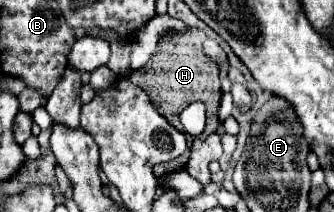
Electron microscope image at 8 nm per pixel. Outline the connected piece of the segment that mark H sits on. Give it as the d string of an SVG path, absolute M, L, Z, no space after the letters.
M190 28L186 34L174 34L174 36L164 36L162 38L162 48L158 50L158 58L154 66L144 68L144 70L134 70L130 74L132 82L142 86L156 110L166 116L170 124L178 128L178 114L192 102L202 102L206 106L206 132L212 134L218 126L218 106L222 98L220 90L220 80L218 80L218 68L208 62L208 58L202 54L202 44L206 40L206 34L198 28Z

